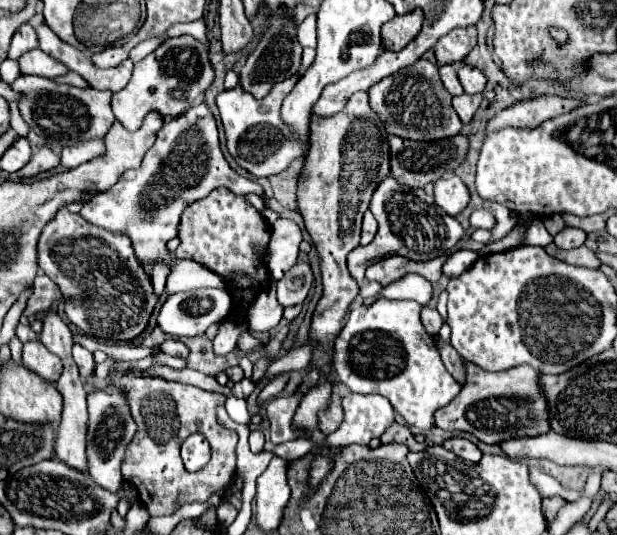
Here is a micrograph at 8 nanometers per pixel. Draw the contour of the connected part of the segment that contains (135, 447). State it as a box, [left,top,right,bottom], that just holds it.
[121,378,237,516]

